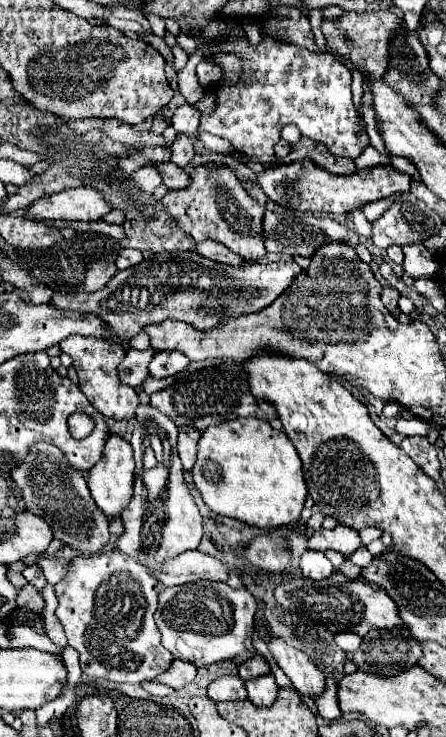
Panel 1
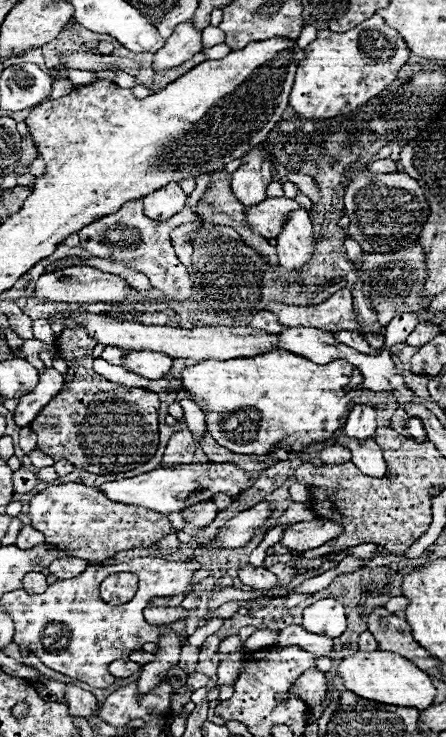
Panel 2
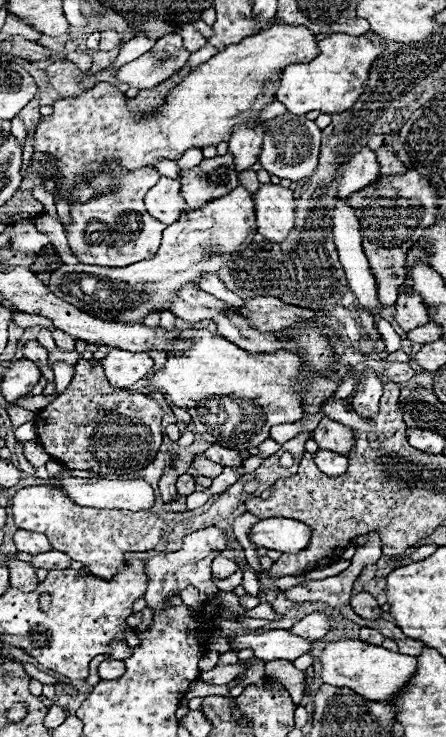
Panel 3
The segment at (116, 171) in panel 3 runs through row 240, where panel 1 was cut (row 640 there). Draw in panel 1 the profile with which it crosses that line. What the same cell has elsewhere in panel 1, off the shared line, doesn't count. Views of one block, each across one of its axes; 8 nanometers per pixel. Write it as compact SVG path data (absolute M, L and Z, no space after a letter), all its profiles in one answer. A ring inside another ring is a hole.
M120 552L82 554L72 558L68 576L56 584L56 616L64 626L68 644L78 650L86 674L102 672L100 658L106 658L106 676L116 682L146 682L166 672L172 654L160 642L154 612L158 606L158 582L148 568Z

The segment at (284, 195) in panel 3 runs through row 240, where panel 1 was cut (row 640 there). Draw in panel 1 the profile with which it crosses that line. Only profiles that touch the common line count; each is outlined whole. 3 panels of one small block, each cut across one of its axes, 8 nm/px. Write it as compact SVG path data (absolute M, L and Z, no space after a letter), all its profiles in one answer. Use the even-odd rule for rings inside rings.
M270 638L268 648L274 654L282 672L290 678L292 686L302 696L320 696L324 692L326 678L322 670L304 652L288 646L280 638Z

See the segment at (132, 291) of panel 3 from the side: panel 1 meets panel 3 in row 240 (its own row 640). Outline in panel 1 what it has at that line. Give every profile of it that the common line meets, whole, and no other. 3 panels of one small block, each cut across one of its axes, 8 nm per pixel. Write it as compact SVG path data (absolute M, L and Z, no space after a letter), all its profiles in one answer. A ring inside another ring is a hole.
M190 582L184 586L164 588L158 594L158 608L154 614L154 622L162 634L162 644L170 654L178 660L192 662L194 666L208 666L220 660L230 660L246 652L246 638L250 636L250 628L254 628L254 612L256 600L244 588L230 588L226 582Z

